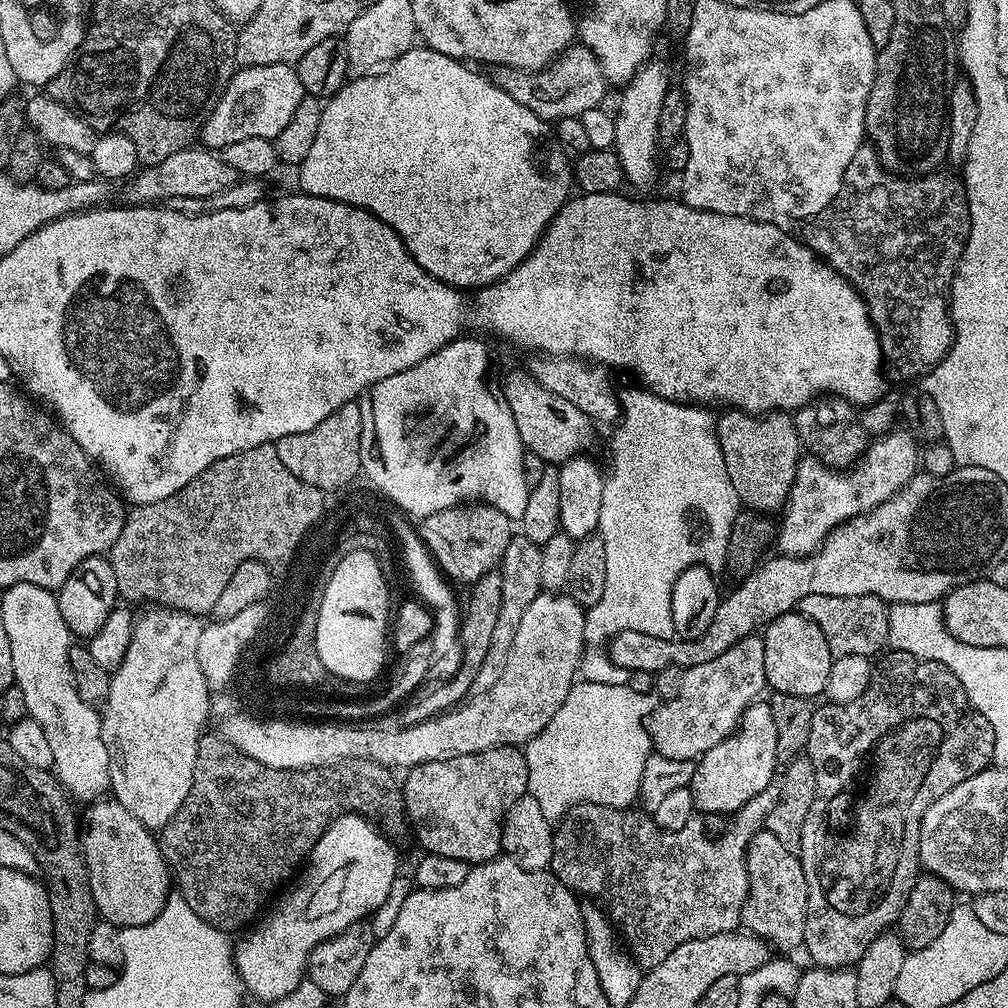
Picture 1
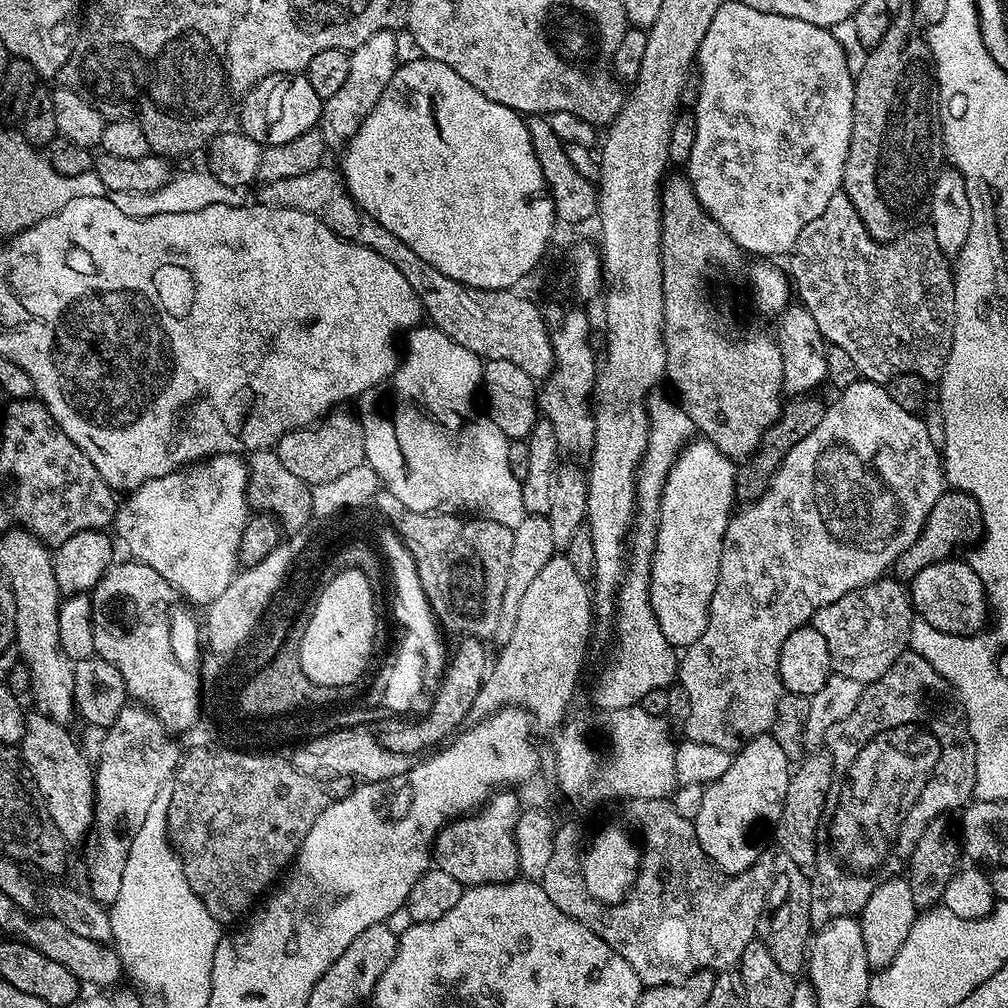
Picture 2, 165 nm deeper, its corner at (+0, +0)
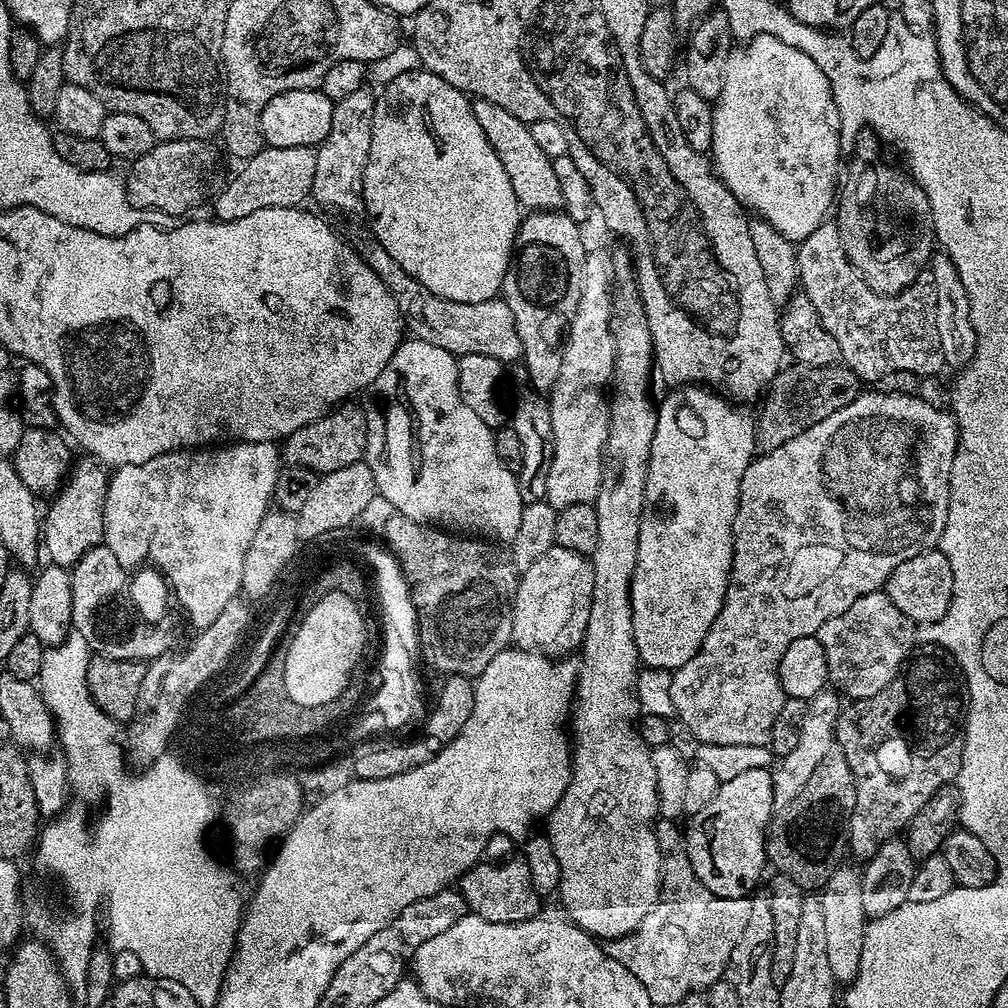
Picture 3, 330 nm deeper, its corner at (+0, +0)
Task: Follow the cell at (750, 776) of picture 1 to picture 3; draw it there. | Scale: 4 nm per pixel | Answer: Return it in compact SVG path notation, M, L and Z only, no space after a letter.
M768 768L746 770L738 778L723 781L718 794L702 810L691 813L688 828L686 824L686 862L706 890L718 894L718 898L751 897L757 891L756 883L764 872L764 864L766 868L766 829L773 816L774 786Z

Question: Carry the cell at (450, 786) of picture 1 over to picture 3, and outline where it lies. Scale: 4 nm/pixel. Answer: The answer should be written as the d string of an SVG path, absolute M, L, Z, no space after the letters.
M522 858L508 860L499 868L496 864L481 862L465 872L458 881L458 891L473 916L486 918L488 922L522 922L531 920L541 911L542 898L530 882L530 866Z

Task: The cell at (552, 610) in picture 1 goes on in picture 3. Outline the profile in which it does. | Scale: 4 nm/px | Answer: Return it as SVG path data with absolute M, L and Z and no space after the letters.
M551 548L535 560L529 568L519 573L516 597L512 603L511 643L517 648L538 650L544 656L564 658L575 653L586 634L586 622L590 622L590 602L594 598L594 570L587 556L565 548Z

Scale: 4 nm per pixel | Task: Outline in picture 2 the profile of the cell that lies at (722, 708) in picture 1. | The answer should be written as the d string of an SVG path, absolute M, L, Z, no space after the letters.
M857 378L853 384L842 389L841 396L844 396L841 400L829 403L825 407L822 422L818 422L818 426L814 426L814 430L806 434L806 438L802 438L802 442L798 442L798 446L790 450L790 454L786 454L766 494L762 494L762 498L758 498L753 504L743 505L726 526L726 534L722 538L722 558L718 566L718 586L714 586L714 598L710 602L706 630L702 630L702 638L698 638L698 642L694 642L689 648L683 649L679 657L678 684L689 696L690 704L690 716L682 725L682 731L689 740L702 742L706 746L718 746L718 750L735 753L754 738L765 735L772 727L782 695L778 670L782 642L786 642L786 638L790 638L794 630L805 627L822 606L838 602L842 594L850 594L850 590L881 579L887 573L884 571L887 568L889 571L900 555L910 550L910 546L914 546L914 542L922 534L924 523L928 521L930 510L934 510L938 498L946 491L941 449L936 448L934 442L930 442L930 434L917 413L902 410L902 406L898 406L898 402L890 398L887 387L872 380Z

